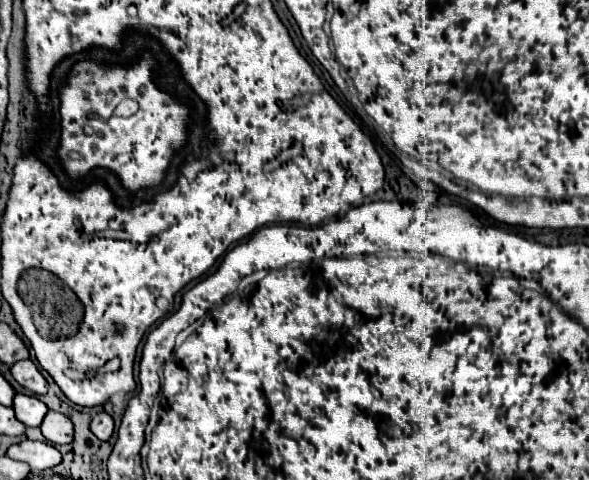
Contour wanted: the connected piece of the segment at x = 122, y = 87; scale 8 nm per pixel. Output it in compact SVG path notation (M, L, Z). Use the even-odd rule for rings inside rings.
M143 54L143 58L129 68L109 66L97 60L79 62L75 66L71 80L59 92L59 158L71 178L77 178L77 174L85 176L95 166L103 166L115 170L115 174L121 178L121 184L131 192L161 184L173 150L181 148L187 140L191 110L185 102L175 100L171 94L153 84L153 68L155 60L151 54ZM125 98L137 100L139 110L129 118L115 116L117 104Z

